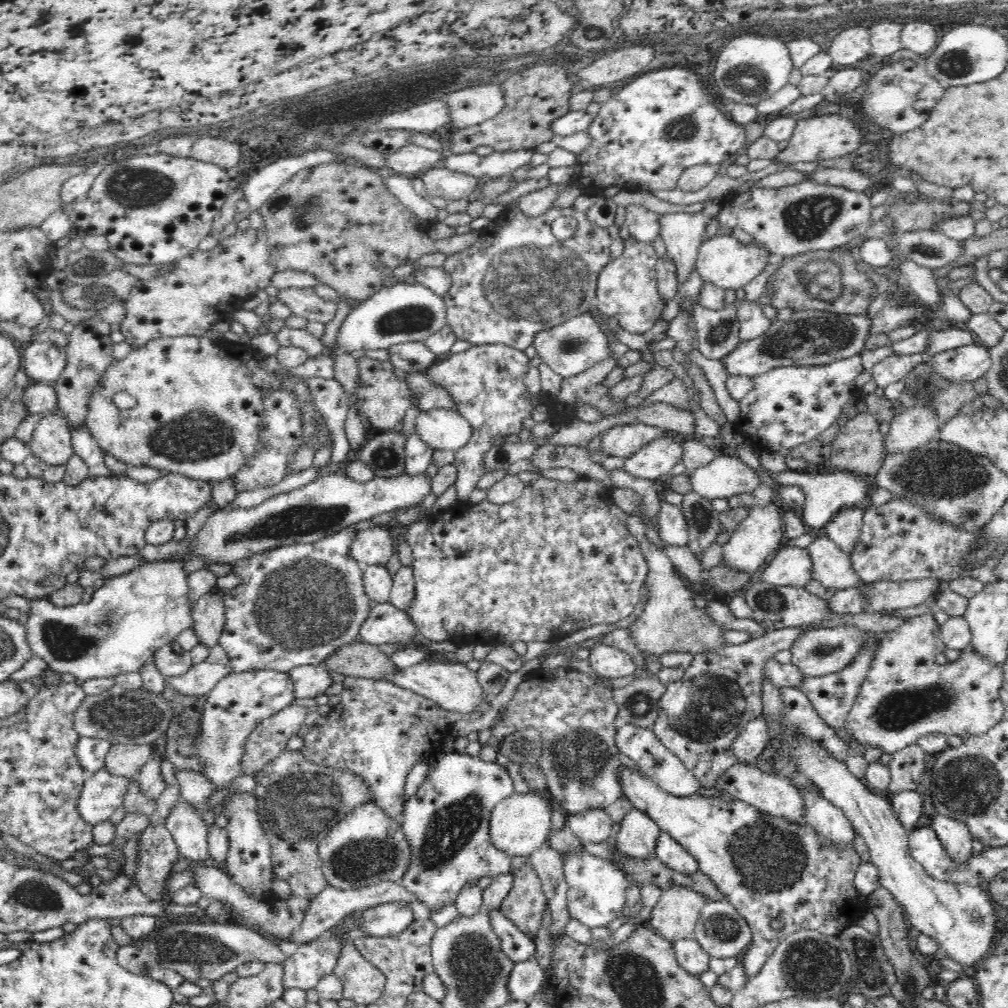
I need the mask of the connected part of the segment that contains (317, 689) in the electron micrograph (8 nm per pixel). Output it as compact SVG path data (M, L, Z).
M324 664L297 666L288 673L294 683L294 698L316 698L333 683Z

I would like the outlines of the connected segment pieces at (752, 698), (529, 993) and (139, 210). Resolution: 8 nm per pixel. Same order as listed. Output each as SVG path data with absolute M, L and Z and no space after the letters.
M796 626L766 631L761 637L745 643L726 643L714 650L702 651L694 657L682 678L667 684L665 693L659 700L659 716L652 729L662 745L676 755L682 765L694 775L694 779L705 791L711 792L720 779L734 764L739 763L733 750L734 740L744 730L744 726L754 719L762 719L762 678L765 662L780 650L790 650L794 641L808 629L820 626Z
M534 956L514 965L507 986L511 999L528 1001L540 990L545 979L544 969Z
M168 154L130 156L106 166L86 196L69 203L61 202L60 209L68 214L74 230L106 236L110 251L123 262L139 266L170 265L189 257L212 232L214 217L219 214L230 190L230 179L225 168L211 162L174 158Z

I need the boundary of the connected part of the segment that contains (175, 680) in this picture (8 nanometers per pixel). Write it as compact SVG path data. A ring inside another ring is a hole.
M218 644L206 660L193 664L184 674L167 678L167 684L186 696L207 695L225 676L232 673L227 652Z

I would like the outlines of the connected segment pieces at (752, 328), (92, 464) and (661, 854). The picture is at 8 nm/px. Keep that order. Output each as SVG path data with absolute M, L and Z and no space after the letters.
M740 294L734 306L737 308L737 316L740 321L739 339L742 342L754 340L768 330L771 320L764 316L760 305L746 302Z
M85 424L71 428L71 441L74 454L80 456L88 465L89 474L93 477L112 476L112 472L104 463L104 452L94 440Z
M660 831L656 842L655 857L665 866L682 874L691 875L699 871L698 862L668 833Z

